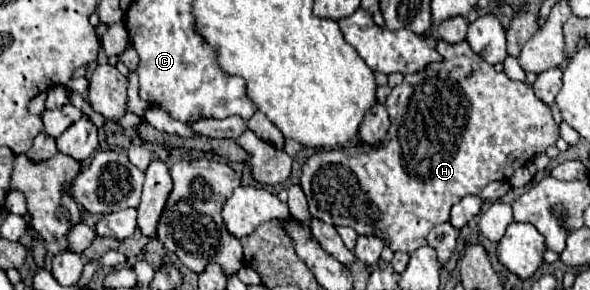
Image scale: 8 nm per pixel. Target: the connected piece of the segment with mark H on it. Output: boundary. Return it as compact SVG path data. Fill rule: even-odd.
M439 40L437 46L439 46L439 54L443 54L445 60L427 66L427 70L423 70L419 74L405 76L403 82L399 86L395 86L391 90L391 94L387 96L385 106L387 106L387 112L389 112L389 118L391 118L391 126L389 126L387 136L381 142L377 142L373 146L359 142L359 144L351 144L351 146L333 148L333 150L319 150L319 152L315 152L313 156L307 158L307 162L303 164L301 188L303 188L305 196L307 196L309 212L311 212L313 218L323 220L325 224L331 222L333 226L349 226L357 234L363 234L363 236L369 236L369 234L379 236L385 242L385 246L389 246L393 252L401 250L401 252L411 254L419 246L425 246L427 244L427 234L431 232L433 226L449 220L451 206L457 204L463 196L467 196L467 194L479 194L493 180L507 180L517 168L525 166L535 154L545 152L547 146L553 146L557 142L557 138L559 138L559 126L555 124L555 120L551 116L551 108L535 96L535 92L531 90L531 86L507 78L505 72L497 72L491 64L487 64L481 56L477 56L465 40L459 42L459 44L455 44L455 46L447 46L443 40Z

